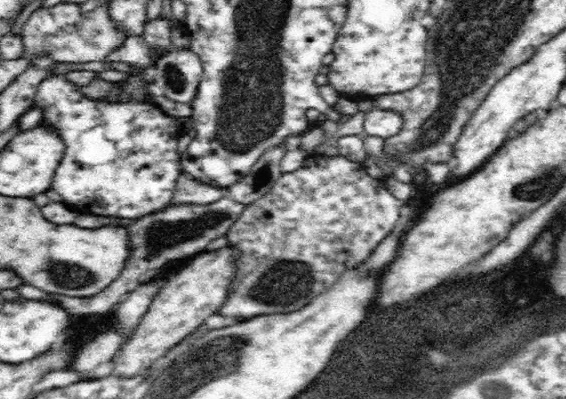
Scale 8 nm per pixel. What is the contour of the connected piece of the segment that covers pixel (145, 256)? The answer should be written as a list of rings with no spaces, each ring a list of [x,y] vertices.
[[[228,195],[216,202],[207,205],[193,203],[180,203],[167,207],[164,211],[158,211],[137,219],[132,225],[125,227],[129,233],[129,256],[125,260],[125,268],[121,270],[119,278],[115,278],[105,290],[89,296],[88,298],[72,298],[65,294],[54,294],[55,299],[62,307],[73,316],[85,318],[92,314],[109,314],[112,309],[125,300],[133,290],[134,285],[139,284],[162,269],[172,260],[193,257],[207,251],[207,244],[219,236],[223,236],[233,226],[233,223],[241,216],[245,206],[233,201]]]

